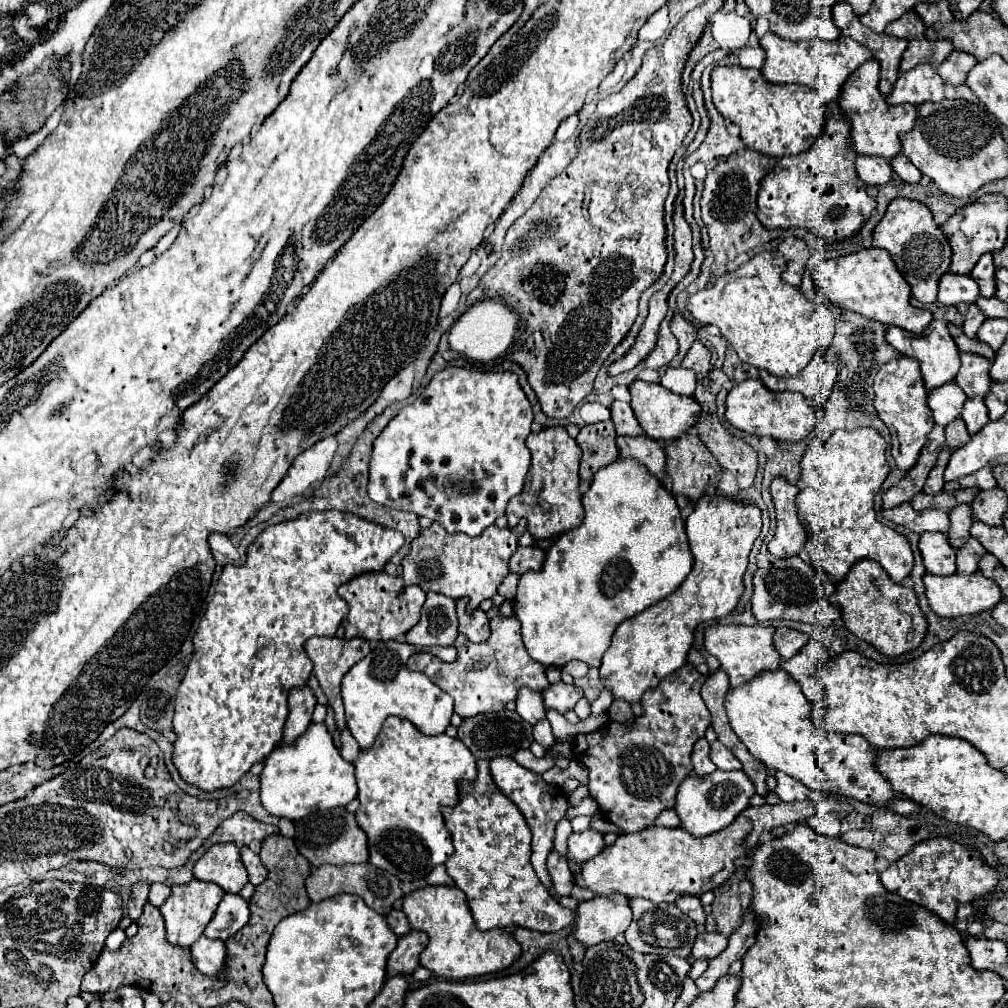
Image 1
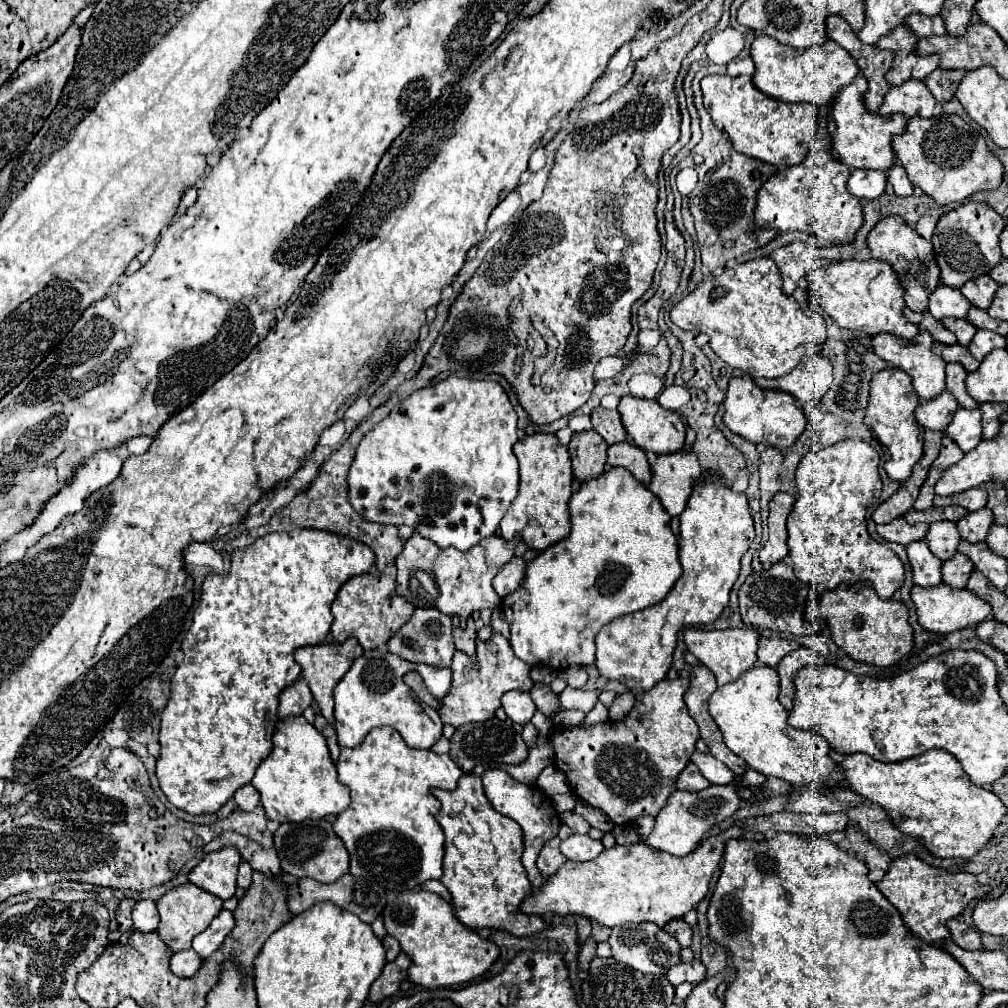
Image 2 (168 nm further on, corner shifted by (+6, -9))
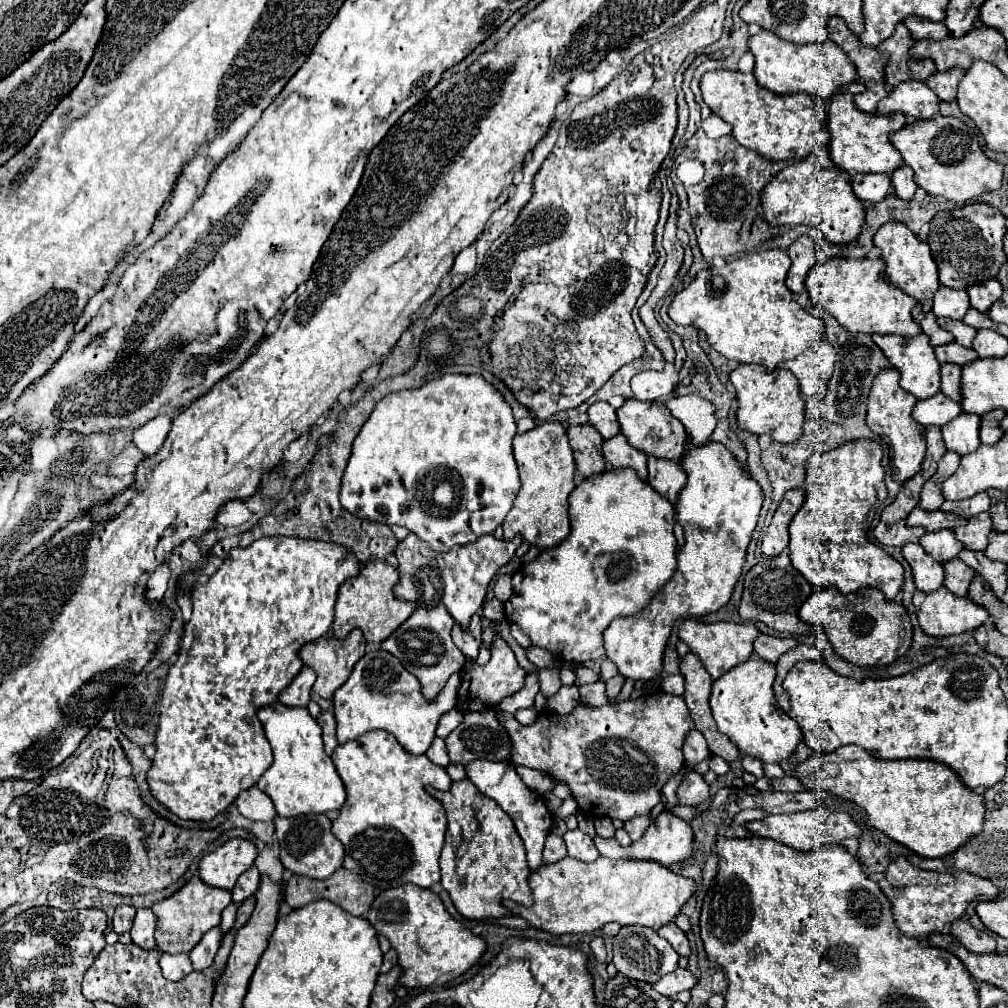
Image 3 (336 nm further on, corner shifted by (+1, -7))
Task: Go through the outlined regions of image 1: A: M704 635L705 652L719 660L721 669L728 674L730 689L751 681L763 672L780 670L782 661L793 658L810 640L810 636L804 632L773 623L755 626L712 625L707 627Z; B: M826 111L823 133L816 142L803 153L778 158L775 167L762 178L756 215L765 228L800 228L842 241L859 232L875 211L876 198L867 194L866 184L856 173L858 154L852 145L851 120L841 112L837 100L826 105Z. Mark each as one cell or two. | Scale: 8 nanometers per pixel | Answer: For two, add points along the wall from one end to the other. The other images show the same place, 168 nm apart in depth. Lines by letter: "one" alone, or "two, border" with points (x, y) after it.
A: two, border (776, 626), (772, 636), (772, 643), (781, 661)
B: one

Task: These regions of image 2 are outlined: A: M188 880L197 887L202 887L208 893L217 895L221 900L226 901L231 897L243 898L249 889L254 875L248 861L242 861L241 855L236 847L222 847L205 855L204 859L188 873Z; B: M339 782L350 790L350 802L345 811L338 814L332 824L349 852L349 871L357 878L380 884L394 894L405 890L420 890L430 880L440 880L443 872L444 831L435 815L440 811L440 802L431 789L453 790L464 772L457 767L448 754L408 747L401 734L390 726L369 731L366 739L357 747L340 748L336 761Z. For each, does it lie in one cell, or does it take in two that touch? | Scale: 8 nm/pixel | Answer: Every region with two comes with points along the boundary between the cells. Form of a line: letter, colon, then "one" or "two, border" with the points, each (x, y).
A: two, border (241, 859), (237, 868), (234, 895)
B: one

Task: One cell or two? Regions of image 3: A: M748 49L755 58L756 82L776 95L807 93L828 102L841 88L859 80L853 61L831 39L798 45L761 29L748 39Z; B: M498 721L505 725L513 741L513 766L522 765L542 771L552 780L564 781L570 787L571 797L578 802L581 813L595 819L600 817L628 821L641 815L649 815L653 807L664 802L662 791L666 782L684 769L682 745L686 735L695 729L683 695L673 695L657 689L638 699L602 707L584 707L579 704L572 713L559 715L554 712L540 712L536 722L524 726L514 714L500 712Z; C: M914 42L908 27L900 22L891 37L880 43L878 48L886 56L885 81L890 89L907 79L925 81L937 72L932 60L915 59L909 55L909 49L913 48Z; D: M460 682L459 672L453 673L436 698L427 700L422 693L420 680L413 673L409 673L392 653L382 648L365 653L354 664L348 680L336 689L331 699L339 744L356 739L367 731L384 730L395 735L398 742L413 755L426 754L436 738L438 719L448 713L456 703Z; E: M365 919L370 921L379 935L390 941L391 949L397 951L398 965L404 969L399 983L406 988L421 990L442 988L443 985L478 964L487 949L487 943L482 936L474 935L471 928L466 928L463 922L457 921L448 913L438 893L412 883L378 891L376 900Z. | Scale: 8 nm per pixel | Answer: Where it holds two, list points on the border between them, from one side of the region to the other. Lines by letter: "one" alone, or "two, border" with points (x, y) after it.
A: one
B: one
C: one
D: one
E: one

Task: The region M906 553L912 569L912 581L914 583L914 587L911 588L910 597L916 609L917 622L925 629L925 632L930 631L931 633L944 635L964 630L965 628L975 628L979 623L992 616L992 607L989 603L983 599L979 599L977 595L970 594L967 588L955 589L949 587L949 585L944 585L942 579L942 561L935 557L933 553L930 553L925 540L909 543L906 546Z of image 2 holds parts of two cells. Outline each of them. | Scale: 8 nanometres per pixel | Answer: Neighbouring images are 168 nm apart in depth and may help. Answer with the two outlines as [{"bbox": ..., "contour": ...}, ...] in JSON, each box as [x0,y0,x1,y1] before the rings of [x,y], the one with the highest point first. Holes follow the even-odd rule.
[{"bbox":[906,540,943,588],"contour":[[[925,540],[909,543],[906,546],[906,553],[914,585],[927,588],[943,583],[942,561],[930,553]]]},{"bbox":[910,585,992,635],"contour":[[[914,585],[910,592],[911,600],[917,613],[917,622],[925,632],[937,633],[940,635],[949,634],[965,628],[975,628],[985,619],[992,616],[992,607],[977,595],[970,594],[966,589],[955,589],[949,585],[936,585],[936,587],[919,587]]]}]

